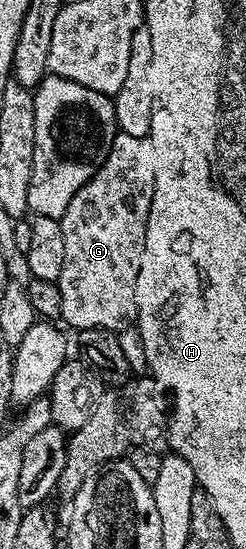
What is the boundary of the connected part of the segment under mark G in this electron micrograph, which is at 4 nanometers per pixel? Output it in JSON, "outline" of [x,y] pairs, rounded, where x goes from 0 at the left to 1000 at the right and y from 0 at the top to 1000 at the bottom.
{"outline":[[[480,242],[459,250],[459,268],[398,306],[386,321],[272,372],[272,386],[240,399],[256,423],[256,495],[228,517],[248,541],[244,585],[297,594],[301,603],[419,597],[472,603],[545,577],[549,510],[565,510],[565,481],[581,481],[581,452],[598,430],[598,393],[630,350],[630,277],[614,255]]]}

